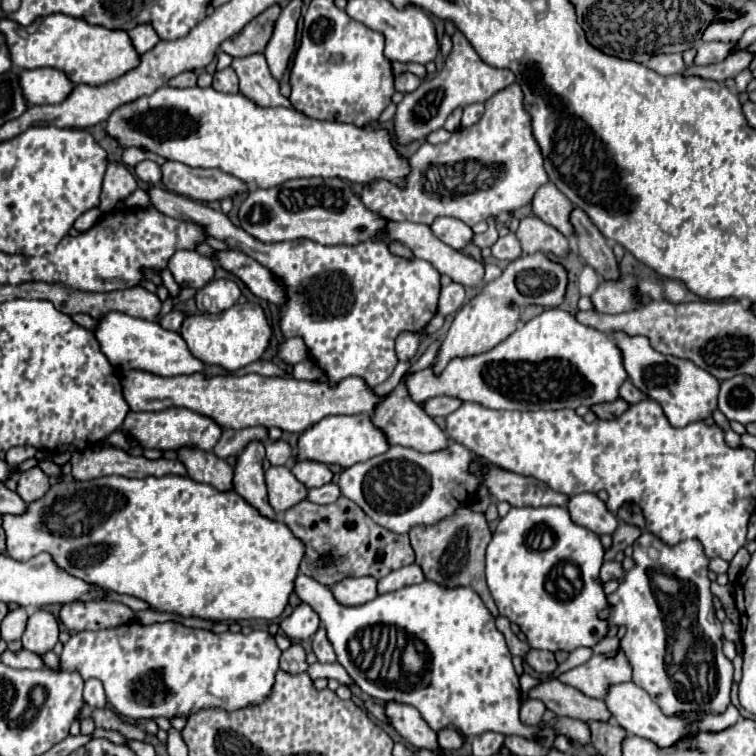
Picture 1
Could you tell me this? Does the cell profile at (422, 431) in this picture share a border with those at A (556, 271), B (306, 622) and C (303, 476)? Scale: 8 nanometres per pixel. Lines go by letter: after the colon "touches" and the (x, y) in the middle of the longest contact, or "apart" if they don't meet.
A: touches (436, 354)
B: apart
C: apart

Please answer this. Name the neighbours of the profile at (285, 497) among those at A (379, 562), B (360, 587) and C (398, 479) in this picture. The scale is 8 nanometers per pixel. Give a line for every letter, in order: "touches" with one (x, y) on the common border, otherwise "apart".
A: touches (293, 505)
B: apart
C: apart

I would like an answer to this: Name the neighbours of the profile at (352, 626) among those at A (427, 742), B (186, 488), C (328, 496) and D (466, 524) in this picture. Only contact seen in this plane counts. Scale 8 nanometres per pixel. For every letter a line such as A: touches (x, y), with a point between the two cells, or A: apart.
A: touches (416, 709)
B: touches (294, 581)
C: apart
D: touches (464, 586)

